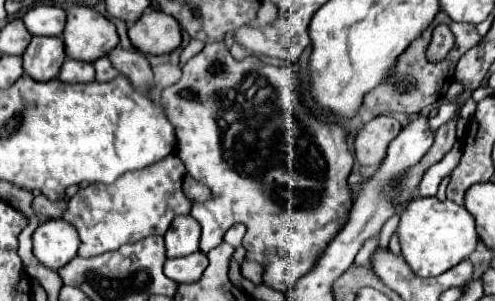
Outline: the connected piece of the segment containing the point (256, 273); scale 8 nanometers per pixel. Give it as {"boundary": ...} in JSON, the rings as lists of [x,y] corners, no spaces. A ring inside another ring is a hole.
{"boundary":[[[244,259],[244,263],[242,263],[242,275],[244,275],[246,279],[250,279],[252,283],[262,285],[264,265],[262,265],[262,263],[256,263],[256,261],[248,261],[248,259]]]}

